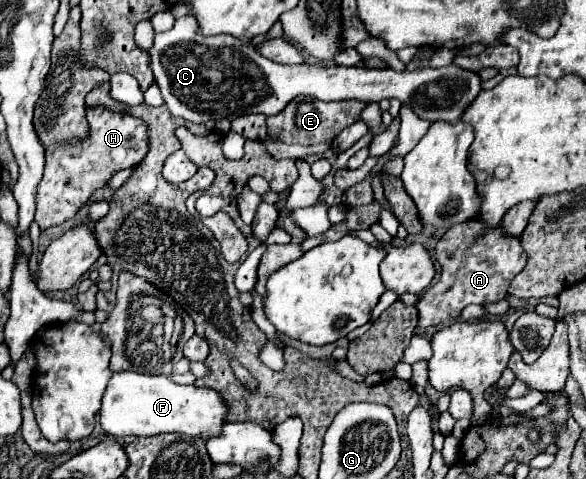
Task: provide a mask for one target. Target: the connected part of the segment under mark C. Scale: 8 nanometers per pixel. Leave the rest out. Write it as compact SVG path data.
M183 16L167 32L155 34L153 46L147 50L149 66L155 82L165 98L171 114L193 122L205 124L209 120L235 120L245 114L279 114L297 96L311 96L325 102L333 100L361 100L379 102L383 98L397 98L409 104L423 120L457 122L467 106L481 92L481 80L475 72L463 70L455 64L443 68L423 68L415 72L363 70L363 66L285 66L263 58L251 44L231 36L201 36L195 34L195 18Z

